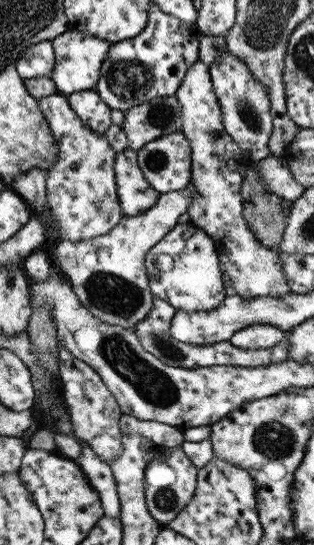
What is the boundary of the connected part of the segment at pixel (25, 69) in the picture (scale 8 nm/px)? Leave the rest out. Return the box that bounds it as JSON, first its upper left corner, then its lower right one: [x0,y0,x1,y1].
[17,40,56,79]

